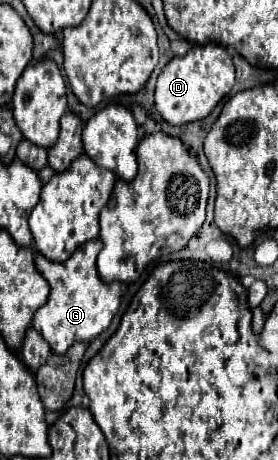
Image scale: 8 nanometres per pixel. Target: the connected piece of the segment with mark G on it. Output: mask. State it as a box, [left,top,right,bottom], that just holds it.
[33,239,121,355]

